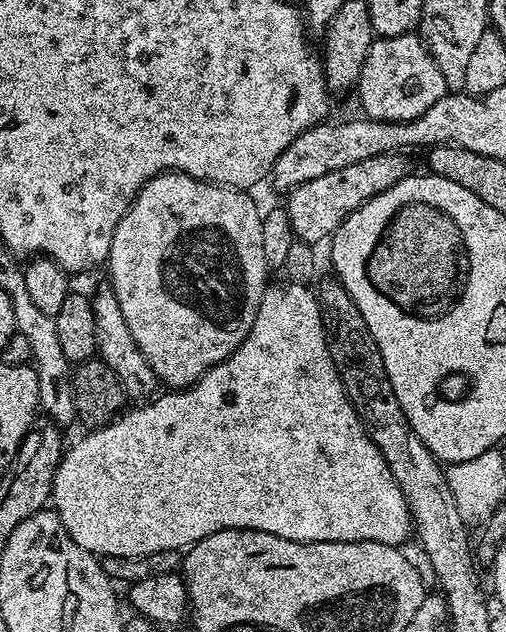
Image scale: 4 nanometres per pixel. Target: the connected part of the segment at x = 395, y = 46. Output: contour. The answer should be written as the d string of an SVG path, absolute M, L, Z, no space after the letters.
M411 34L375 39L368 50L368 58L364 58L364 70L356 85L357 92L358 100L366 111L363 113L369 119L399 124L420 118L428 106L440 102L440 98L447 95L448 89L444 74L440 74L440 66L436 66L421 35Z

